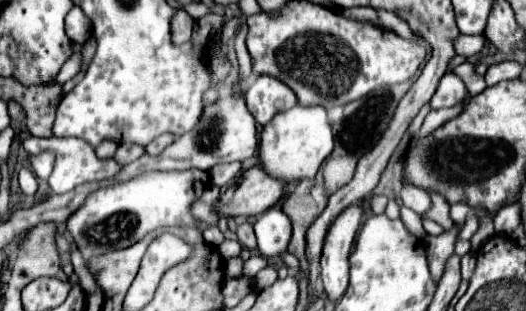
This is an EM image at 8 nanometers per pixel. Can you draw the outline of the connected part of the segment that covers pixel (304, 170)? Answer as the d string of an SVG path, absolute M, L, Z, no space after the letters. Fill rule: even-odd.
M300 106L280 112L264 126L260 134L260 158L262 168L276 178L298 182L302 178L314 178L322 162L330 156L334 148L332 124L322 106Z

